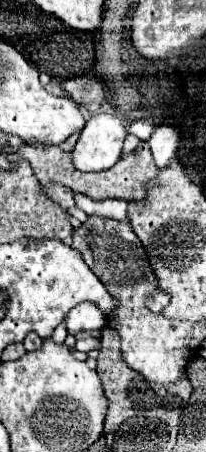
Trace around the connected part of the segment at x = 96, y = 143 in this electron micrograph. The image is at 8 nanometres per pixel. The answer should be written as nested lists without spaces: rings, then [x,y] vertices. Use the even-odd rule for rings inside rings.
[[[109,113],[93,115],[83,127],[73,149],[73,165],[79,171],[103,171],[119,161],[127,127],[121,117]]]

